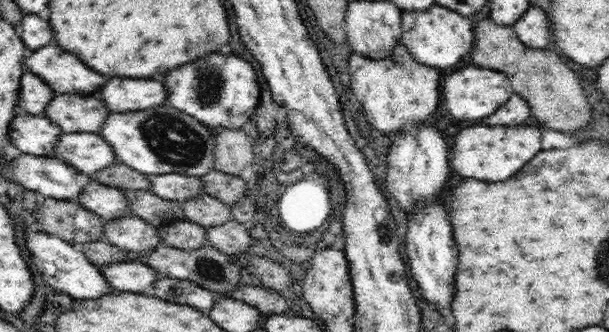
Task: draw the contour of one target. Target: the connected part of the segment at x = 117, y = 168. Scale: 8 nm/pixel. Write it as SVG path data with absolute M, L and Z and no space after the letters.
M112 163L104 169L89 175L91 179L102 185L117 187L121 190L148 190L150 188L150 177L142 172L122 163Z

